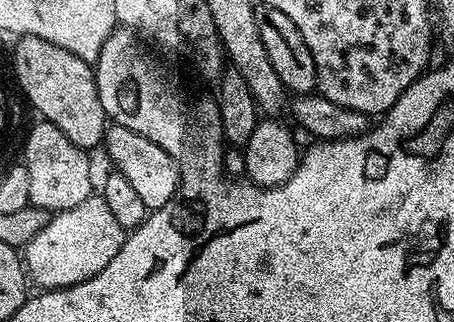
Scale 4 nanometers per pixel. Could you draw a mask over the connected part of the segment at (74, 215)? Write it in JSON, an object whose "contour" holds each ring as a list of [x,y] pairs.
{"contour":[[[93,194],[86,202],[82,202],[77,208],[68,208],[65,212],[57,212],[49,219],[48,224],[40,231],[29,244],[22,249],[22,259],[27,275],[33,285],[41,284],[44,290],[53,288],[73,288],[78,282],[86,282],[94,278],[106,266],[110,266],[110,258],[118,254],[118,250],[124,244],[126,230],[118,226],[118,218],[110,214],[110,206],[106,206],[103,195]]]}

